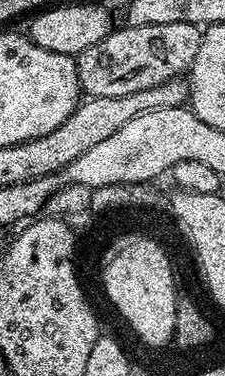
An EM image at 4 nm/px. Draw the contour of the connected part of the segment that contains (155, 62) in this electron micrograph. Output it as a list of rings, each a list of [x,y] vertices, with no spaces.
[[[156,22],[152,26],[126,24],[115,27],[100,42],[96,42],[96,46],[88,46],[88,50],[76,57],[82,91],[86,96],[118,98],[120,94],[136,94],[136,90],[148,90],[152,86],[179,79],[183,74],[189,73],[196,58],[196,50],[200,50],[202,34],[203,29],[199,25],[188,22]]]

